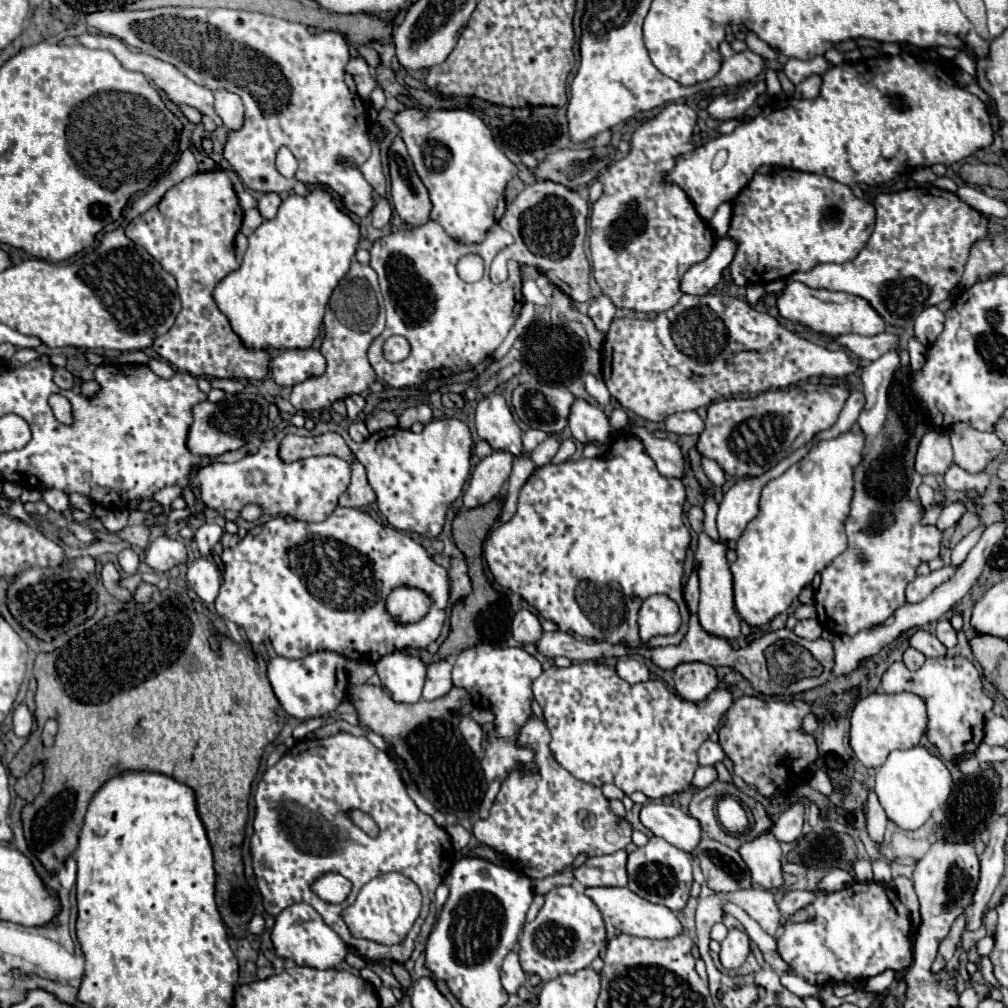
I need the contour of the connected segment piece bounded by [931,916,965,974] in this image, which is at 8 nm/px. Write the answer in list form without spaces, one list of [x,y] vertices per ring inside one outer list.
[[[965,916],[957,918],[957,922],[953,924],[953,928],[951,928],[949,936],[941,942],[941,946],[939,946],[939,954],[937,954],[937,962],[935,962],[935,964],[933,964],[933,968],[931,968],[931,972],[933,972],[933,974],[941,972],[941,970],[945,968],[947,960],[949,960],[949,958],[953,958],[953,954],[955,954],[955,950],[957,950],[957,944],[959,944],[959,940],[961,940],[963,930],[965,930]]]

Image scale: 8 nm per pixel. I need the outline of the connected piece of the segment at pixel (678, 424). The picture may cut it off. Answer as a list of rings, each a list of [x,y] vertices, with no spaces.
[[[679,412],[671,414],[665,420],[665,430],[673,434],[701,434],[705,428],[705,420],[697,412]]]

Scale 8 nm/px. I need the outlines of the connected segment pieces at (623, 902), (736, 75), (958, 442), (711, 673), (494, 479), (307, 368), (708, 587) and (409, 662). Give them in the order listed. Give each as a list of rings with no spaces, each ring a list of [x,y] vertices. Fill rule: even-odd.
[[[597,886],[597,888],[585,888],[583,892],[601,910],[605,924],[611,924],[613,928],[621,930],[623,934],[641,936],[641,938],[673,938],[673,936],[681,934],[681,930],[683,930],[681,922],[675,918],[675,914],[667,906],[651,904],[651,902],[643,900],[641,896],[637,896],[635,892],[631,892],[629,888],[605,888],[605,886]]]
[[[727,42],[721,44],[721,70],[715,78],[711,78],[709,82],[705,82],[705,88],[719,88],[719,86],[737,86],[743,82],[749,82],[753,78],[757,78],[763,68],[765,68],[765,60],[761,56],[757,56],[755,52],[751,52],[749,48],[743,52],[735,52]]]
[[[963,422],[949,428],[955,462],[969,474],[983,472],[1001,454],[1003,442],[989,432],[979,432]]]
[[[679,664],[675,668],[675,690],[689,702],[699,702],[717,688],[717,670],[709,664]]]
[[[493,450],[489,456],[485,456],[471,474],[463,504],[467,508],[475,508],[497,496],[511,474],[511,460],[513,456],[507,450]]]
[[[287,348],[271,360],[271,376],[279,386],[295,386],[325,372],[325,358],[313,348]]]
[[[701,532],[698,535],[697,550],[695,550],[695,570],[699,576],[701,586],[701,598],[699,598],[699,622],[701,626],[721,638],[733,640],[741,634],[741,620],[735,612],[735,600],[733,600],[733,576],[727,564],[727,544],[721,540],[713,540],[707,534]]]
[[[393,652],[377,662],[377,674],[383,688],[387,688],[397,702],[417,702],[421,700],[421,690],[425,682],[425,670],[421,658],[405,656],[403,652]]]

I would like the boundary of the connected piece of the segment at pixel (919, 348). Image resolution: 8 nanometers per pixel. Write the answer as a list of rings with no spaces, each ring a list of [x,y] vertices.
[[[913,336],[913,338],[909,338],[907,348],[909,348],[909,356],[911,356],[911,368],[919,370],[923,360],[925,360],[925,346]]]

